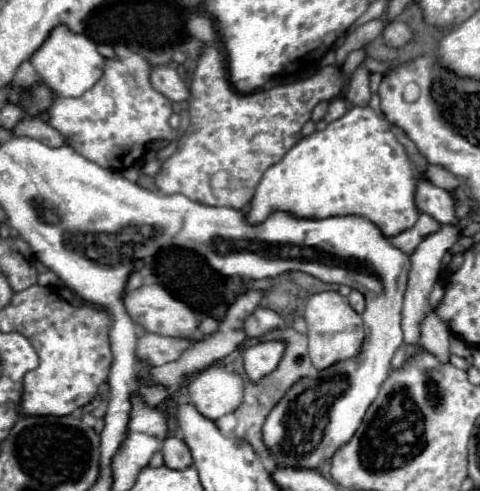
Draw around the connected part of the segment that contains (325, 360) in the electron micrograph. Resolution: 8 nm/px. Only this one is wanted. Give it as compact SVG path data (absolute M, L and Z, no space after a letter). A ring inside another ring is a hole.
M319 292L307 300L305 322L309 336L309 356L317 370L325 370L339 360L355 358L363 340L363 320L339 292Z

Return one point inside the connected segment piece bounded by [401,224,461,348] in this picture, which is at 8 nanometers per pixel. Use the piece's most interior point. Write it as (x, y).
(426, 261)

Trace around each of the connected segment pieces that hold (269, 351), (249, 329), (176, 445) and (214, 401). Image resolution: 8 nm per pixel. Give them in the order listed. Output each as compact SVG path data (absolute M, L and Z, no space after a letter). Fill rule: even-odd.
M279 340L259 342L255 346L249 346L243 352L243 366L245 366L249 380L257 382L265 374L273 372L283 356L283 350L285 350L285 342L279 342Z
M257 308L247 320L245 320L245 334L249 338L265 336L269 330L275 330L279 326L287 326L287 320L279 316L275 310L269 308Z
M177 436L165 438L161 452L165 456L165 464L169 468L173 468L173 470L183 470L183 468L189 468L191 466L189 446L181 438L177 438Z
M213 364L205 370L201 370L195 380L189 382L189 402L209 420L217 420L225 414L231 414L239 408L243 400L243 378L237 372L229 372L223 364Z

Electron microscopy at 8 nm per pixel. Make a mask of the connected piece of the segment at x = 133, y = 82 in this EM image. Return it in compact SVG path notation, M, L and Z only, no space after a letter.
M127 46L113 48L117 56L105 60L103 78L79 98L59 96L49 110L49 124L87 160L103 168L125 170L143 156L149 142L175 140L179 132L169 126L171 100L151 86L151 64Z

